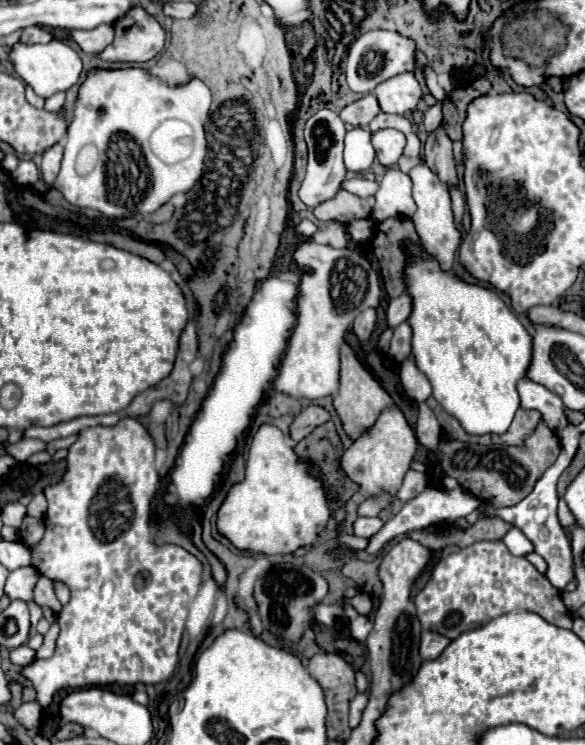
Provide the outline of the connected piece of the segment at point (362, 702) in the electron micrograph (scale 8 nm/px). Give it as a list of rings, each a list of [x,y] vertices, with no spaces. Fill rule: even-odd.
[[[356,695],[356,697],[352,699],[352,703],[350,703],[350,727],[352,727],[352,729],[360,723],[362,711],[364,711],[364,707],[366,707],[366,701],[368,701],[368,695]]]

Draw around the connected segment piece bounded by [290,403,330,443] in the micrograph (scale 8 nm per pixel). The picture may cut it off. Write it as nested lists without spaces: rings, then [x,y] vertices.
[[[310,403],[298,417],[294,417],[294,423],[290,427],[290,435],[292,435],[292,441],[298,443],[302,441],[304,437],[308,437],[316,427],[324,425],[326,421],[330,421],[330,413],[316,405],[316,403]]]

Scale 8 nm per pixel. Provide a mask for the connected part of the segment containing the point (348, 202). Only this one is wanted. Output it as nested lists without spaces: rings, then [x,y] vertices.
[[[340,191],[336,199],[324,201],[314,207],[314,215],[320,221],[338,221],[338,223],[352,223],[356,219],[368,219],[372,215],[374,197],[360,199],[348,191]]]

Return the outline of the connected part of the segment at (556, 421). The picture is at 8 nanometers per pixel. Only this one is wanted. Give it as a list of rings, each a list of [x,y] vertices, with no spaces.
[[[522,379],[520,381],[520,399],[522,399],[522,407],[524,409],[532,409],[538,411],[542,421],[554,431],[562,431],[566,427],[566,415],[564,415],[564,405],[562,399],[548,391],[546,387],[540,387],[536,383],[532,383],[530,379]]]

